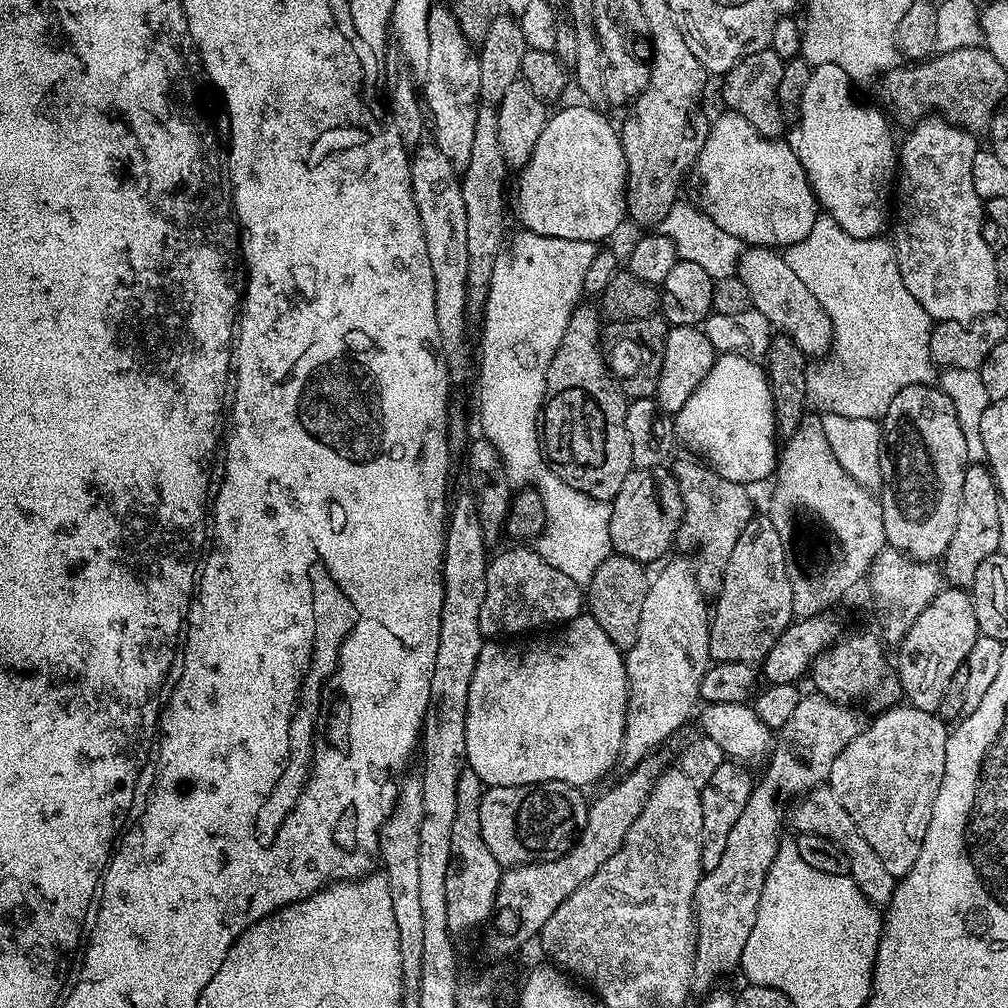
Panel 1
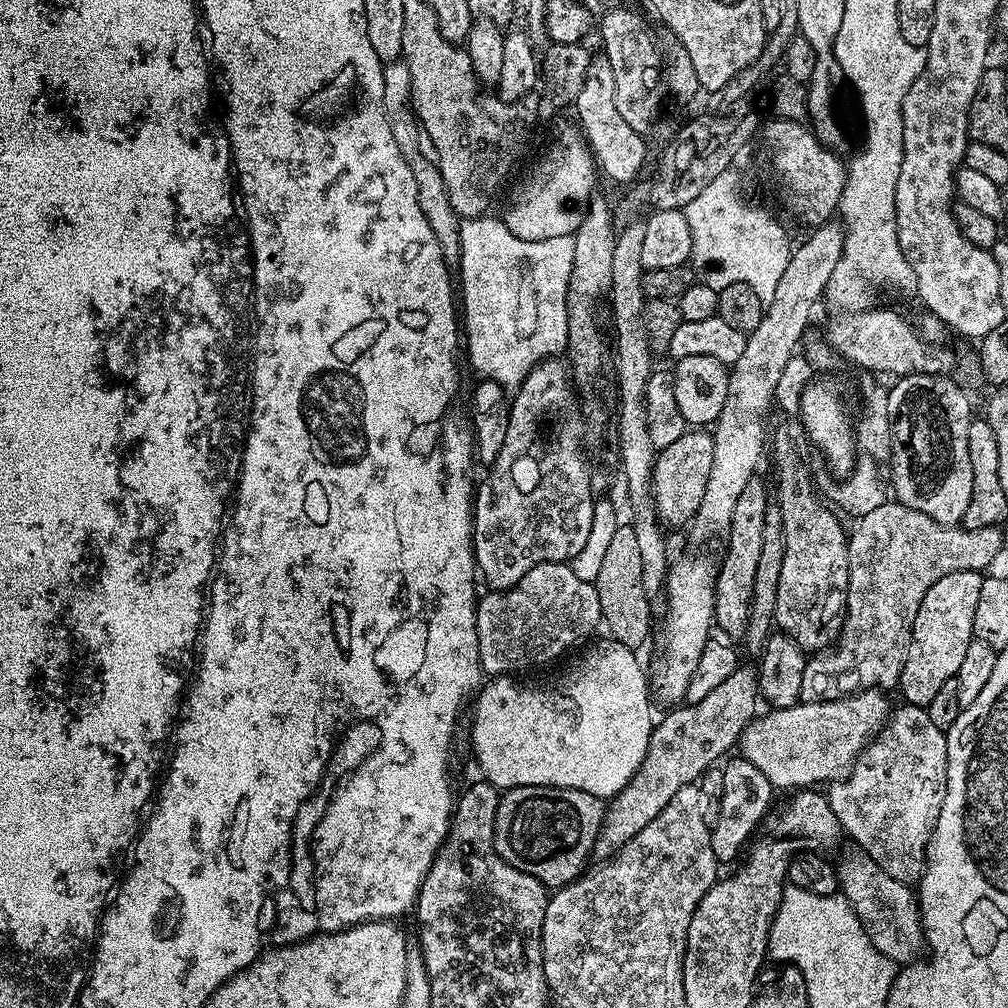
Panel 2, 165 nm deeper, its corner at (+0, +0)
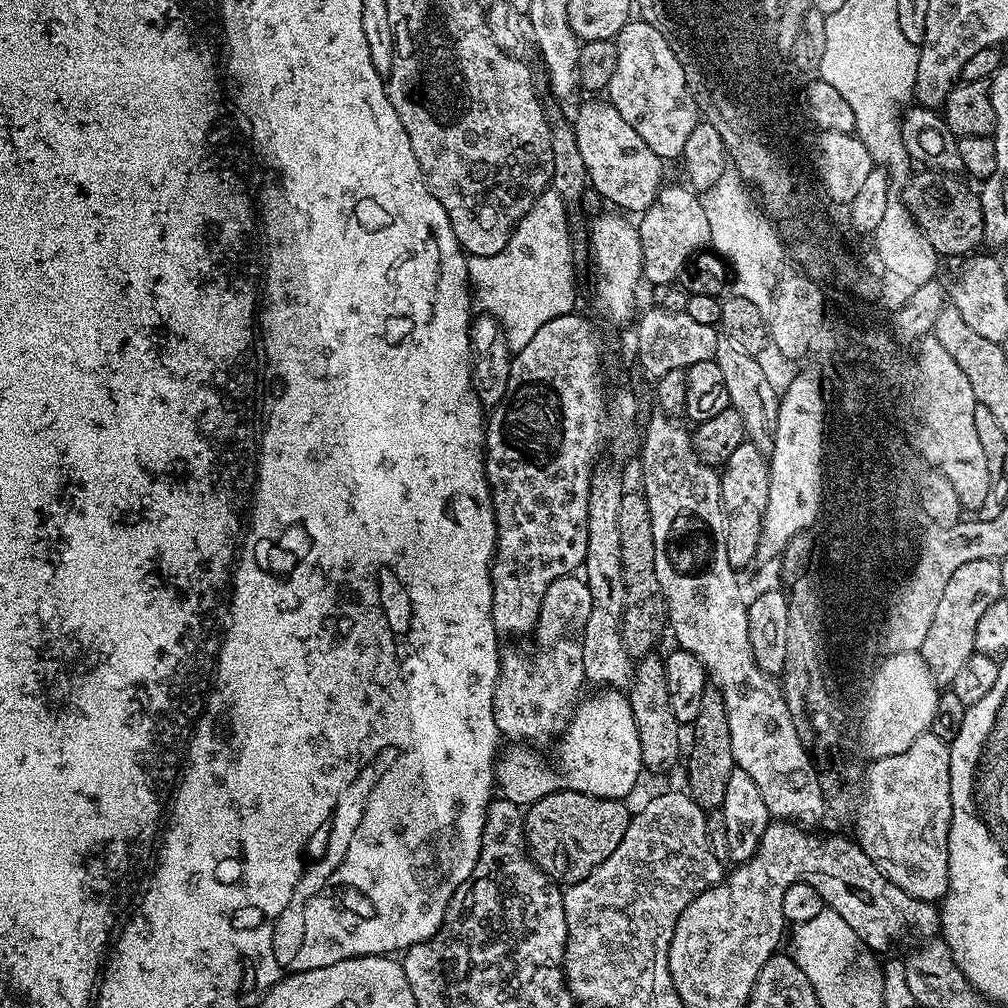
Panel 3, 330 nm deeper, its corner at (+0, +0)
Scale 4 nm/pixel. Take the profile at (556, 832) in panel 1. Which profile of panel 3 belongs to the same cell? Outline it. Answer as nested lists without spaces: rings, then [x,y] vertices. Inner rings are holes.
[[[551,792],[527,805],[524,843],[537,866],[561,886],[582,882],[622,842],[630,819],[624,800],[587,796],[581,792]]]

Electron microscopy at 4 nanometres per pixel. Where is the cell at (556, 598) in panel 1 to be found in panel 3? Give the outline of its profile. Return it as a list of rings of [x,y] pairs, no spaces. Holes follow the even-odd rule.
[[[579,575],[563,576],[546,590],[546,598],[542,598],[542,610],[538,614],[536,630],[532,644],[532,657],[523,656],[514,649],[505,647],[500,653],[500,673],[494,690],[494,722],[498,726],[501,737],[512,742],[531,742],[541,746],[548,739],[559,737],[568,726],[572,714],[581,699],[580,687],[585,687],[584,667],[582,666],[582,634],[586,626],[586,618],[590,618],[590,590],[587,583]]]

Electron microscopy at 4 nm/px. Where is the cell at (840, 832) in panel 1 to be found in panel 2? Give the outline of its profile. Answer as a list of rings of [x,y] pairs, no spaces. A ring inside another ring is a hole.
[[[851,851],[841,858],[840,868],[838,864],[838,888],[866,930],[870,942],[897,966],[921,959],[926,945],[917,893],[909,885],[898,882],[898,878],[890,878],[890,874],[865,852]]]

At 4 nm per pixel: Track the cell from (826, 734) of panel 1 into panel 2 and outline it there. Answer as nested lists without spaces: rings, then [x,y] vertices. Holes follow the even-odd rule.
[[[885,502],[875,507],[870,514],[859,517],[855,524],[856,529],[851,529],[848,538],[848,609],[844,612],[844,626],[841,628],[840,635],[831,650],[825,651],[823,654],[813,655],[805,663],[802,670],[802,694],[800,695],[801,701],[804,702],[810,700],[840,700],[844,696],[851,696],[865,688],[876,688],[877,686],[884,690],[895,689],[899,685],[906,650],[910,646],[914,618],[918,615],[918,606],[922,606],[922,598],[926,598],[926,590],[930,590],[930,586],[934,586],[934,582],[938,582],[938,578],[946,578],[946,574],[950,574],[954,570],[970,570],[971,572],[988,570],[984,568],[990,567],[995,562],[996,555],[999,554],[1000,547],[1004,544],[1004,536],[999,532],[1001,530],[999,527],[970,530],[955,524],[934,522],[934,518],[926,518],[926,514],[918,514],[918,510],[910,510],[895,502]]]

